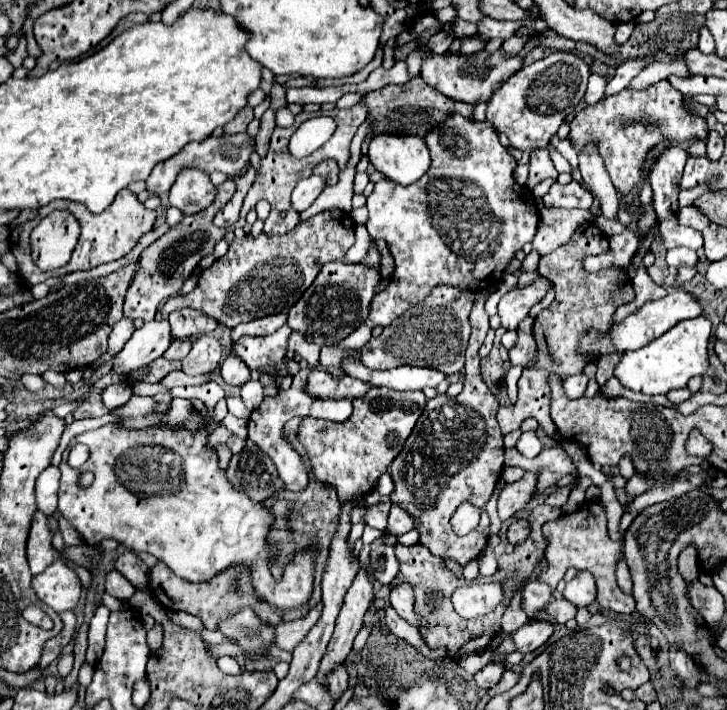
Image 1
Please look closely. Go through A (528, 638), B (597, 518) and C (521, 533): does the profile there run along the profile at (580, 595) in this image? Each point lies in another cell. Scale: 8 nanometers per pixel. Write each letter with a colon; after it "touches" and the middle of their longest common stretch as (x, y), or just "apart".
A: apart
B: touches (594, 580)
C: apart

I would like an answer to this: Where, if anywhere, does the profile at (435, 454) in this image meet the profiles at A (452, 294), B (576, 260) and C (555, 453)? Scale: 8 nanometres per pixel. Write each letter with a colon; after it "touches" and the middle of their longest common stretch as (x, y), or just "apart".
A: touches (467, 342)
B: touches (498, 421)
C: touches (503, 456)

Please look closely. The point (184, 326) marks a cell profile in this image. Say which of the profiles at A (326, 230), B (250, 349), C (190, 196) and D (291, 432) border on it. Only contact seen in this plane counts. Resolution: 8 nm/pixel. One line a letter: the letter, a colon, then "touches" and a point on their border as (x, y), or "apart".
A: touches (192, 308)
B: apart
C: apart
D: apart

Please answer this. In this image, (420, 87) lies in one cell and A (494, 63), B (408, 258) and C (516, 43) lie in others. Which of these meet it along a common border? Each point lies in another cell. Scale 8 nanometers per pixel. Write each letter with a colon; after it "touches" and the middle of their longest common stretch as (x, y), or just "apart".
A: touches (442, 92)
B: touches (448, 117)
C: apart

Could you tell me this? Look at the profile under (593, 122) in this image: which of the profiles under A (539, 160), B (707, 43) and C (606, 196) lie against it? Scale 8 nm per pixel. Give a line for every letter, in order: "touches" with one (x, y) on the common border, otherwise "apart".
A: apart
B: apart
C: touches (602, 160)

